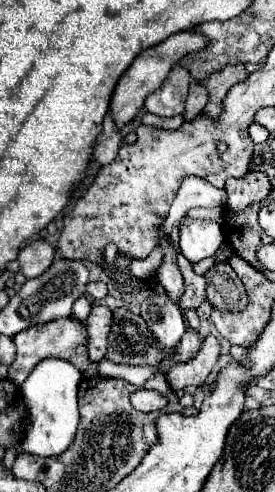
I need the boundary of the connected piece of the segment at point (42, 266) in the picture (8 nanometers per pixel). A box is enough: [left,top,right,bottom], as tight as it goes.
[18,240,54,278]

